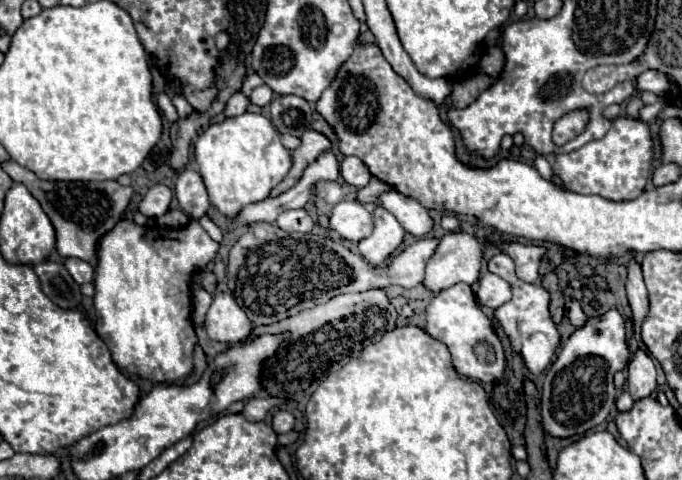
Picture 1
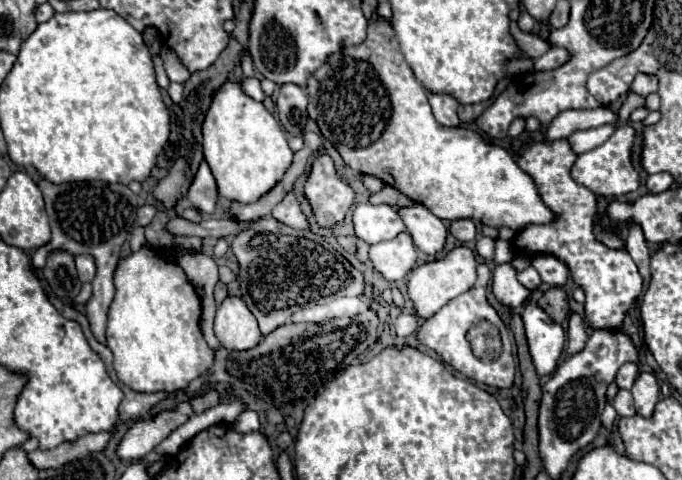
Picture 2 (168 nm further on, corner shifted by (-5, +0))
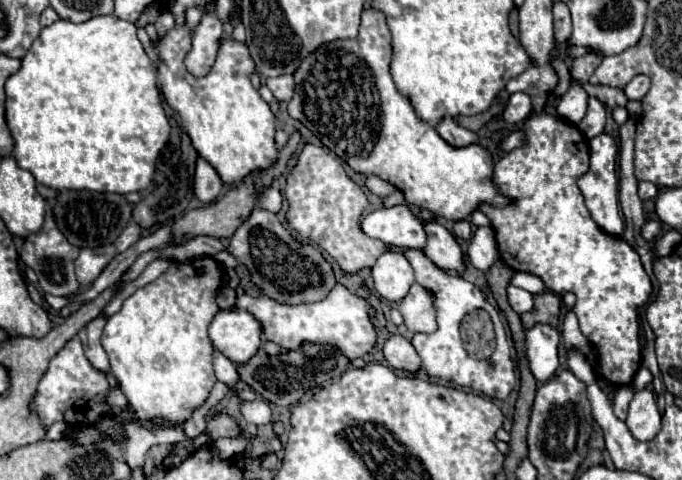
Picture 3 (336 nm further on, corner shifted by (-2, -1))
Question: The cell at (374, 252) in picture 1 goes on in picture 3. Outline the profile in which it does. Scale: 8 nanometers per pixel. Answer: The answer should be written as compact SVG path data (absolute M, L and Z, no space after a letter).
M385 251L371 271L375 291L389 301L403 299L415 281L413 267L401 251Z

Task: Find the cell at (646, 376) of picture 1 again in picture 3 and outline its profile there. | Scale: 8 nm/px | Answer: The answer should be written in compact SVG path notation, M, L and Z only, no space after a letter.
M645 387L635 391L625 423L633 437L639 441L649 441L657 435L657 431L661 429L661 413L651 389Z

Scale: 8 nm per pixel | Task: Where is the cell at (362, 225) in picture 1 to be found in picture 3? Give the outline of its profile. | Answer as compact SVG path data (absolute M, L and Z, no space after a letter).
M407 205L383 207L367 213L361 219L361 229L365 235L391 247L423 249L425 245L423 223L409 211Z

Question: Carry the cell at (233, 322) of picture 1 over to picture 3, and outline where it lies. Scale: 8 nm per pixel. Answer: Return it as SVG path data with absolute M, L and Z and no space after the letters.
M221 309L209 325L209 339L227 359L245 363L261 347L261 329L245 309Z

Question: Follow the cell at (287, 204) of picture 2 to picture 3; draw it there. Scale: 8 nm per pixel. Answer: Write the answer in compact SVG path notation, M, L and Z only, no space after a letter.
M269 187L267 191L263 191L263 195L259 197L259 207L267 209L271 213L279 213L283 205L283 195L279 193L277 187Z

